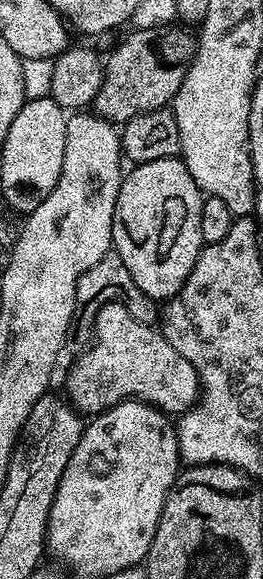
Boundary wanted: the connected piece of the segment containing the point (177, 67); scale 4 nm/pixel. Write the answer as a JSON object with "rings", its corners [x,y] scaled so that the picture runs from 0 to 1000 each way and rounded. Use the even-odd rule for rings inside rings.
{"rings":[[[658,41],[525,50],[399,100],[388,147],[350,180],[373,200],[468,216],[517,199],[635,187],[658,176],[745,90],[741,59],[688,41]]]}

